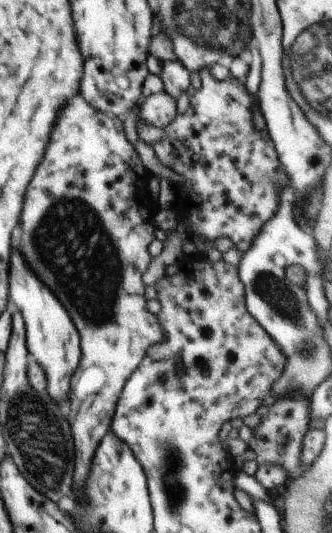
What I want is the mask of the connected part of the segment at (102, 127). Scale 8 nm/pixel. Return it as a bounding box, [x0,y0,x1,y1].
[18,94,163,493]

